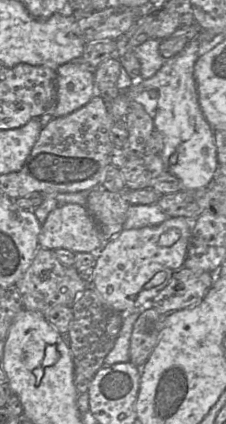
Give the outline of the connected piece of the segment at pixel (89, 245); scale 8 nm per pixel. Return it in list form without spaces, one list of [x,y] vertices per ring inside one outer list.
[[[66,204],[54,209],[41,225],[40,247],[54,251],[67,249],[73,253],[97,254],[105,241],[88,208]]]

